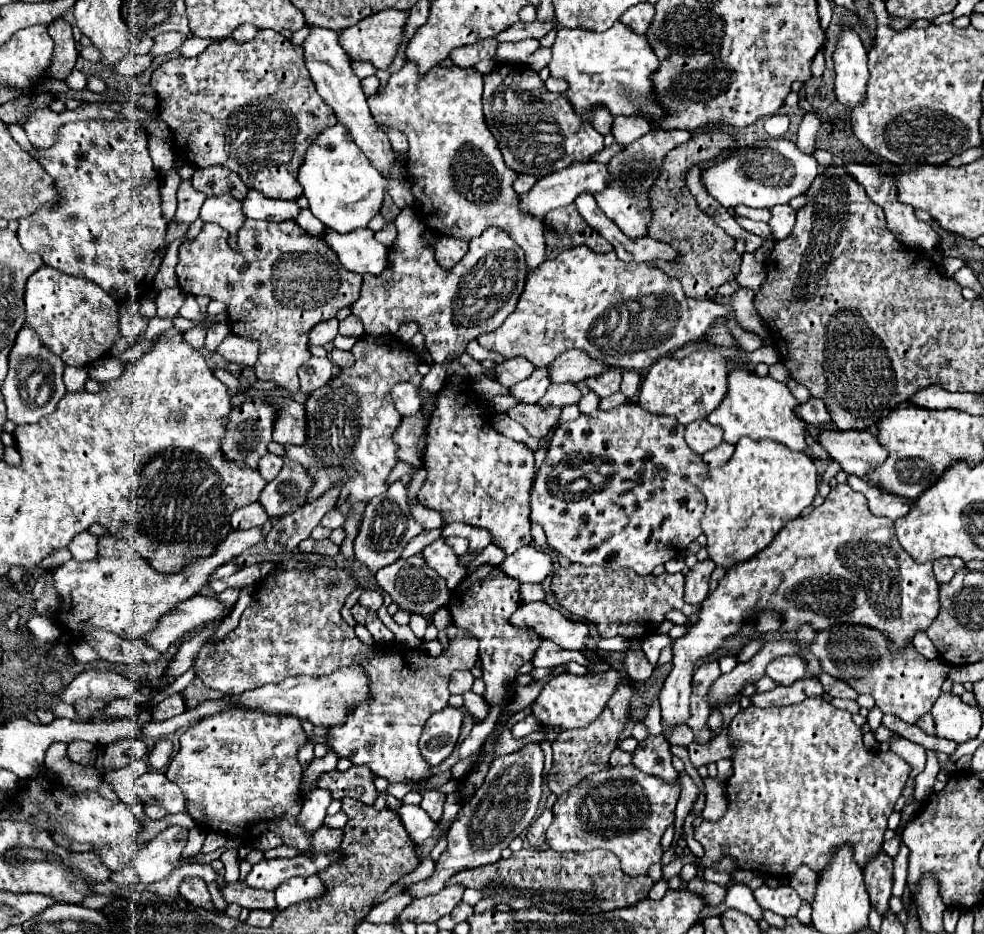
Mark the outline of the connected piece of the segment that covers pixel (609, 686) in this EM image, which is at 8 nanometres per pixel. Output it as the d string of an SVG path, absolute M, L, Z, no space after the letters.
M616 669L598 673L598 675L582 675L582 677L572 673L562 673L544 685L542 693L532 705L532 715L536 715L544 727L556 729L560 733L566 729L586 727L602 713L602 709L606 709L614 693L614 687L618 687L618 683L632 683L632 679L628 675L622 675Z

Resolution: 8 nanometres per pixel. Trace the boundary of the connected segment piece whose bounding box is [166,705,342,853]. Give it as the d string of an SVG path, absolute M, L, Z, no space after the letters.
M230 705L218 711L216 715L200 719L180 737L180 751L168 765L166 777L174 781L186 799L200 803L206 809L208 821L202 825L204 831L214 831L222 835L240 837L242 843L254 843L262 833L278 833L286 845L296 847L300 853L310 851L334 851L342 841L342 829L320 827L316 833L308 835L302 827L296 825L296 815L302 807L300 797L300 775L302 765L298 761L298 751L308 743L308 737L302 729L302 721L290 715L266 715L260 709Z

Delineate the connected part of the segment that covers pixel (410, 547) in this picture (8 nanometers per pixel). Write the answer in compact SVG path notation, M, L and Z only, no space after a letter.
M442 528L429 531L424 530L422 533L420 533L420 535L417 535L408 543L408 545L403 550L400 558L406 560L411 556L420 553L424 547L430 545L430 543L433 543L442 537L441 532Z

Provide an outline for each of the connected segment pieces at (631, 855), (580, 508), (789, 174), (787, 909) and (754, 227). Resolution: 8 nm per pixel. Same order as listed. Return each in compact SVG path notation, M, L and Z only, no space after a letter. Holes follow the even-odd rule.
M634 765L626 767L608 767L596 775L590 775L588 779L582 779L576 787L572 787L568 793L560 795L558 801L552 807L554 821L546 831L546 841L554 851L590 851L590 849L608 849L614 855L618 855L622 871L628 877L646 875L648 867L658 863L662 857L660 839L668 825L674 823L674 809L680 797L680 779L678 783L666 783L664 779L646 775L638 771Z
M624 403L616 409L598 409L592 415L580 415L576 421L562 423L548 447L546 461L536 471L530 489L530 521L542 525L548 545L572 563L600 565L606 569L634 569L638 575L650 575L656 565L664 565L702 533L700 519L706 499L698 489L708 475L700 455L694 455L684 441L684 425L674 417L652 415L638 403ZM564 469L576 469L576 479L560 485Z
M770 139L764 149L740 147L728 157L718 159L702 173L702 183L706 185L708 193L726 209L738 205L770 209L778 203L790 203L790 199L804 195L810 189L814 175L818 175L814 157L804 155L792 141Z
M762 885L754 891L754 899L762 909L770 909L772 913L782 917L794 917L802 903L798 893L790 885L780 885L776 889Z
M735 217L738 224L750 233L753 233L763 240L773 239L771 230L767 223L760 221L753 221L746 217Z

